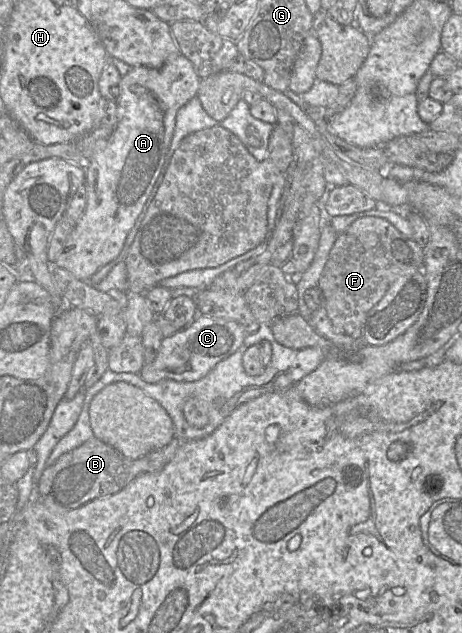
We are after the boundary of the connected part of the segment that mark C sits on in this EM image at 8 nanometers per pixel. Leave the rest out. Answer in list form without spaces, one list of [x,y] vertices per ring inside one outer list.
[[[198,315],[187,327],[164,337],[153,362],[145,364],[140,376],[154,384],[166,379],[178,382],[197,381],[205,377],[215,365],[235,353],[244,342],[246,332],[233,320]]]

